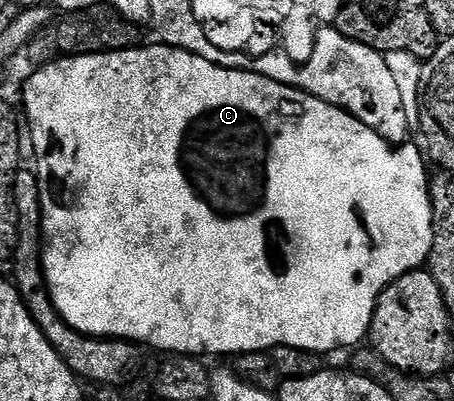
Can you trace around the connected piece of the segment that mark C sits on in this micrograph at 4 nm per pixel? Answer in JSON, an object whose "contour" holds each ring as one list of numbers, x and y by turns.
{"contour":[[157,43,157,44,158,44,158,45,146,45,146,46,144,46,144,45,145,45,145,44,143,44,143,45,142,45,142,46,141,46,141,47,135,47,135,48,132,48,132,49,121,49,121,50,120,50,120,51,112,51,112,52,111,52,111,53,97,53,97,54,96,54,96,55,84,55,84,56,83,56,83,57,63,57,63,58,62,58,62,60,60,60,60,61,56,61,56,62,53,62,53,63,51,63,51,64,48,64,48,65,44,65,44,66,41,66,41,67,38,67,38,68,35,68,35,69,34,69,34,70,33,70,33,71,34,71,34,72,35,72,35,73,34,73,34,74,32,74,32,75,31,75,31,77,30,77,30,78,28,78,28,79,27,79,27,81,26,81,26,90,24,90,24,91,23,91,23,93,22,93,22,101,23,101,23,103,24,103,24,104,26,104,26,117,27,117,27,119,28,119,28,120,30,120,30,133,31,133,31,135,32,135,32,136,34,136,34,149,35,149,35,151,36,151,36,152,38,152,38,166,36,166,36,172,37,172,37,175,38,175,38,198,39,198,39,199,40,199,40,203,41,203,41,204,42,204,42,223,41,223,41,226,40,226,40,229,41,229,41,232,42,232,42,233,43,233,43,234,44,234,44,233,45,233,45,232,46,232,46,254,44,254,44,255,43,255,43,257,42,257,42,265,43,265,43,267,44,267,44,268,46,268,46,274,44,274,44,280,45,280,45,283,46,283,46,288,47,288,47,290,48,290,48,292,49,292,49,295,50,295,50,298,51,298,51,299,52,299,52,300,54,300,54,306,55,306,55,307,56,307,56,311,57,311,57,312,58,312,58,314,60,314,60,315,61,315,61,317,62,317,62,318,63,318,63,319,65,319,65,321,66,321,66,322,67,322,67,323,68,323,68,324,69,324,69,325,70,325,70,326,72,326,72,327,73,327,73,328,74,328,74,329,75,329,75,330,76,330,76,331,80,331,80,332,81,332,81,333,87,333,87,334,88,334,88,335,89,335,89,337,108,337,108,338,111,338,111,339,117,339,117,340,119,340,119,341,133,341,133,342,135,342,135,343,137,343,137,344,138,344,138,345,139,345,139,346,142,346,142,347,147,347,147,346,146,346,146,345,151,345,151,347,152,347,152,348,154,348,154,349,163,349,163,351,164,351,164,352,166,352,166,355,203,355,203,354,202,354,202,353,234,353,234,354,233,354,233,355,241,355,241,354,244,354,244,353,261,353,261,352,263,352,263,351,273,351,273,350,274,350,274,349,275,349,275,348,276,348,276,347,280,347,280,346,281,346,281,345,287,345,287,346,288,346,288,347,296,347,296,348,297,348,297,349,307,349,307,350,308,350,308,351,312,351,312,352,313,352,313,353,320,353,320,354,323,354,323,355,329,355,329,353,330,353,330,352,332,352,332,351,333,351,333,349,346,349,346,348,348,348,348,347,349,347,349,345,354,345,354,346,353,346,353,347,358,347,358,346,361,346,361,345,362,345,362,344,363,344,363,342,365,342,365,341,366,341,366,340,367,340,367,337,368,337,368,334,369,334,369,331,370,331,370,324,371,324,371,323,372,323,372,315,373,315,373,314,374,314,374,308,375,308,375,307,376,307,376,303,377,303,377,302,378,302,378,297,379,297,379,295,381,295,381,293,383,293,383,292,384,292,384,290,385,290,385,289,386,289,386,288,388,288,388,287,389,287,389,285,391,285,391,283,392,283,392,282,394,282,394,281,395,281,395,280,396,280,396,279,400,279,400,278,401,278,401,277,403,277,403,275,405,275,405,273,412,273,412,272,414,272,414,270,416,270,416,269,420,269,420,268,423,268,423,266,425,266,425,265,426,265,426,264,427,264,427,262,429,262,429,259,430,259,430,249,431,249,431,247,433,247,433,245,434,245,434,220,433,220,433,219,432,219,432,207,431,207,431,206,430,206,430,182,429,182,429,180,428,180,428,172,427,172,427,173,426,173,426,165,427,165,427,166,428,166,428,161,427,161,427,158,426,158,426,157,425,157,425,156,424,156,424,153,423,153,423,150,422,150,422,149,421,149,421,148,419,148,419,146,418,146,418,149,419,149,419,150,418,150,418,149,417,149,417,147,416,147,416,146,414,146,414,145,410,145,410,144,411,144,411,143,406,143,406,144,403,144,403,145,402,145,402,146,401,146,401,147,398,147,398,148,395,148,395,146,393,146,393,145,391,145,391,144,390,144,390,142,389,142,389,141,385,141,385,140,384,140,384,138,383,138,383,137,381,137,381,135,379,135,379,133,377,133,377,132,376,132,376,131,372,131,372,130,371,130,371,129,370,129,370,128,369,128,369,127,368,127,368,126,367,126,367,125,365,125,365,124,364,124,364,123,360,123,360,119,356,119,356,118,355,118,355,117,353,117,353,115,351,115,351,114,350,114,350,113,346,113,346,112,344,112,344,111,343,111,343,109,341,109,341,108,340,108,340,107,336,107,336,106,335,106,335,105,329,105,329,104,328,104,328,102,327,102,327,101,325,101,325,100,324,100,324,99,320,99,320,98,319,98,319,97,314,97,314,96,312,96,312,95,311,95,311,94,310,94,310,93,306,93,306,92,304,92,304,90,303,90,303,89,294,89,294,88,293,88,293,87,292,87,292,86,290,86,290,85,285,85,285,84,284,84,284,83,276,83,276,82,275,82,275,81,273,81,273,80,272,80,272,79,268,79,268,78,267,78,267,77,265,77,265,76,264,76,264,75,256,75,256,74,255,74,255,73,252,73,252,72,250,72,250,70,249,70,249,69,225,69,225,68,224,68,224,67,220,67,220,66,219,66,219,65,217,65,217,64,216,64,216,63,212,63,212,62,211,62,211,61,209,61,209,60,208,60,208,59,204,59,204,58,203,58,203,57,201,57,201,56,200,56,200,55,196,55,196,54,195,54,195,53,189,53,189,52,188,52,188,51,184,51,184,50,183,50,183,49,176,49,176,48,174,48,174,46,173,46,173,45,168,45,168,44,165,44,165,43]]}

